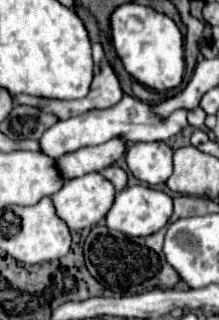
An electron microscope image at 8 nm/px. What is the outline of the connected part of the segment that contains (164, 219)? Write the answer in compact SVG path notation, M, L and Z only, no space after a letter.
M133 185L133 187L125 187L115 195L115 203L109 209L105 221L109 229L127 233L131 237L147 237L157 233L161 227L165 227L171 219L171 213L173 213L173 201L167 193L145 185Z

